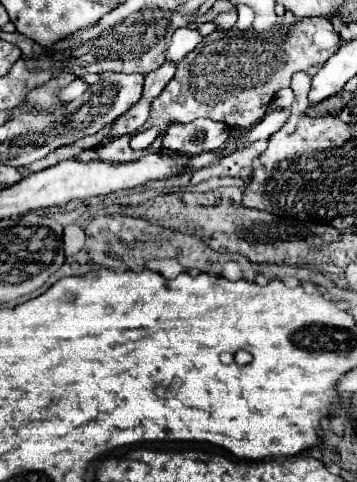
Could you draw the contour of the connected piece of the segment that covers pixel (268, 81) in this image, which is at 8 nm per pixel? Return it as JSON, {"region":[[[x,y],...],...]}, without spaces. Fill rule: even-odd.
{"region":[[[325,17],[301,19],[289,29],[275,25],[259,35],[253,29],[219,29],[203,37],[199,47],[177,65],[175,77],[155,99],[141,131],[157,125],[165,133],[171,123],[189,123],[199,117],[221,121],[227,127],[249,129],[263,119],[275,93],[289,87],[295,73],[303,71],[313,77],[339,47],[339,33]]]}

